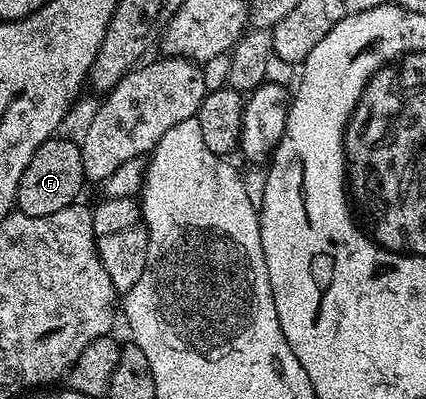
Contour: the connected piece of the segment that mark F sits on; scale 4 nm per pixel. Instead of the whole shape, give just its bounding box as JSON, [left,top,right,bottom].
[16,140,87,216]

